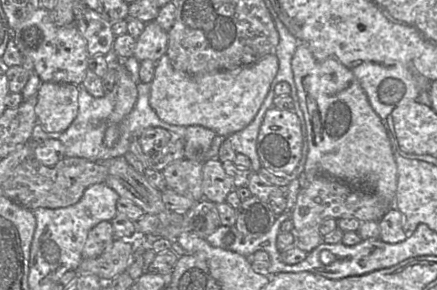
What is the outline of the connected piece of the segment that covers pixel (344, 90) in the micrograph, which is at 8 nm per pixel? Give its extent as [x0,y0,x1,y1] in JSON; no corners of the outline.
[292,42,397,209]

